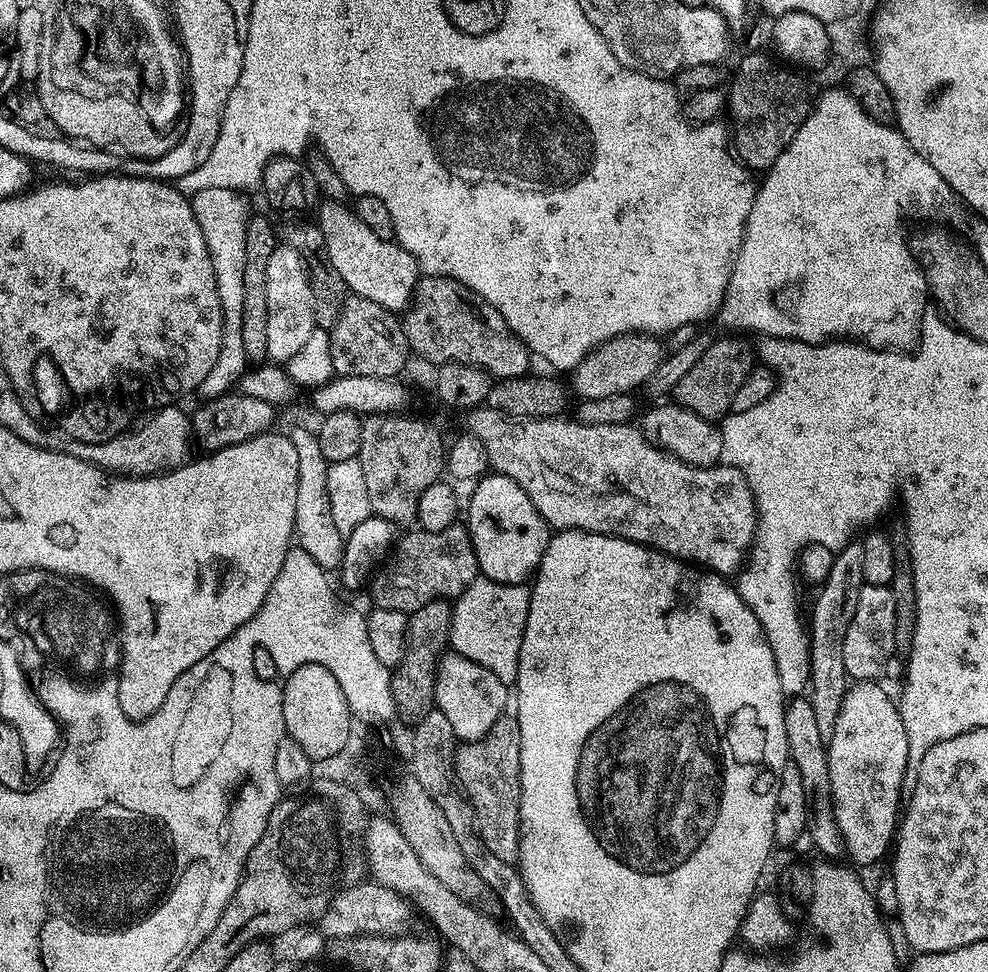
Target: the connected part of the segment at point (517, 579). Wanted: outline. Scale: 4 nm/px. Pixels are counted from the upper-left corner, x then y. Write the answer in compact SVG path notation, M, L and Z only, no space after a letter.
M485 474L475 481L472 501L466 504L466 527L476 555L479 575L503 584L523 584L539 568L550 539L550 529L542 514L530 502L526 490L510 478Z

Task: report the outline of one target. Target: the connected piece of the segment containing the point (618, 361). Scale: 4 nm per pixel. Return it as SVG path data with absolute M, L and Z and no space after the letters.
M629 334L627 336L615 336L591 355L571 373L571 385L574 392L580 398L593 400L594 398L607 398L610 394L635 393L644 383L655 377L656 371L666 357L666 349L659 344L657 337L652 334Z

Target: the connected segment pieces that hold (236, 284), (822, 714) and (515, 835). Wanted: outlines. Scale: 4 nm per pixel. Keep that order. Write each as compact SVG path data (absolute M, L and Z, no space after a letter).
M229 188L198 190L190 199L194 218L198 218L198 226L202 226L202 234L206 238L214 262L218 296L224 310L224 345L214 370L206 374L206 378L199 386L199 391L205 392L203 395L211 398L227 393L237 383L237 373L235 371L232 373L232 367L236 363L244 365L249 363L240 331L242 330L242 274L246 270L246 226L250 209L244 205L245 197Z
M853 542L836 552L834 566L830 570L828 577L819 585L820 593L816 596L816 606L812 610L812 624L810 620L810 651L812 654L810 699L814 706L814 714L818 714L818 722L822 726L835 724L838 714L842 710L844 694L850 687L850 677L846 670L846 661L842 658L842 644L846 638L848 627L854 618L854 610L858 610L858 594L864 585L862 548L863 543Z
M501 718L496 723L488 735L484 736L481 740L473 740L471 742L464 742L459 745L459 749L456 756L456 778L459 787L462 789L463 795L467 797L473 805L477 804L480 808L488 808L488 833L482 836L483 847L488 847L489 852L498 856L498 860L502 862L512 862L517 859L520 855L520 841L522 839L522 821L520 818L520 771L522 770L522 738L520 737L520 727L518 722L514 718Z

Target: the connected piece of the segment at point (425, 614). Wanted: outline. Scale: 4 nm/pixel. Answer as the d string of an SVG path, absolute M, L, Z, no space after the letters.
M447 599L426 602L416 612L411 613L408 618L408 652L404 656L404 663L395 669L394 684L398 689L396 692L397 711L403 716L414 716L421 718L434 708L436 703L436 679L440 670L440 661L450 648L452 638L452 604Z

